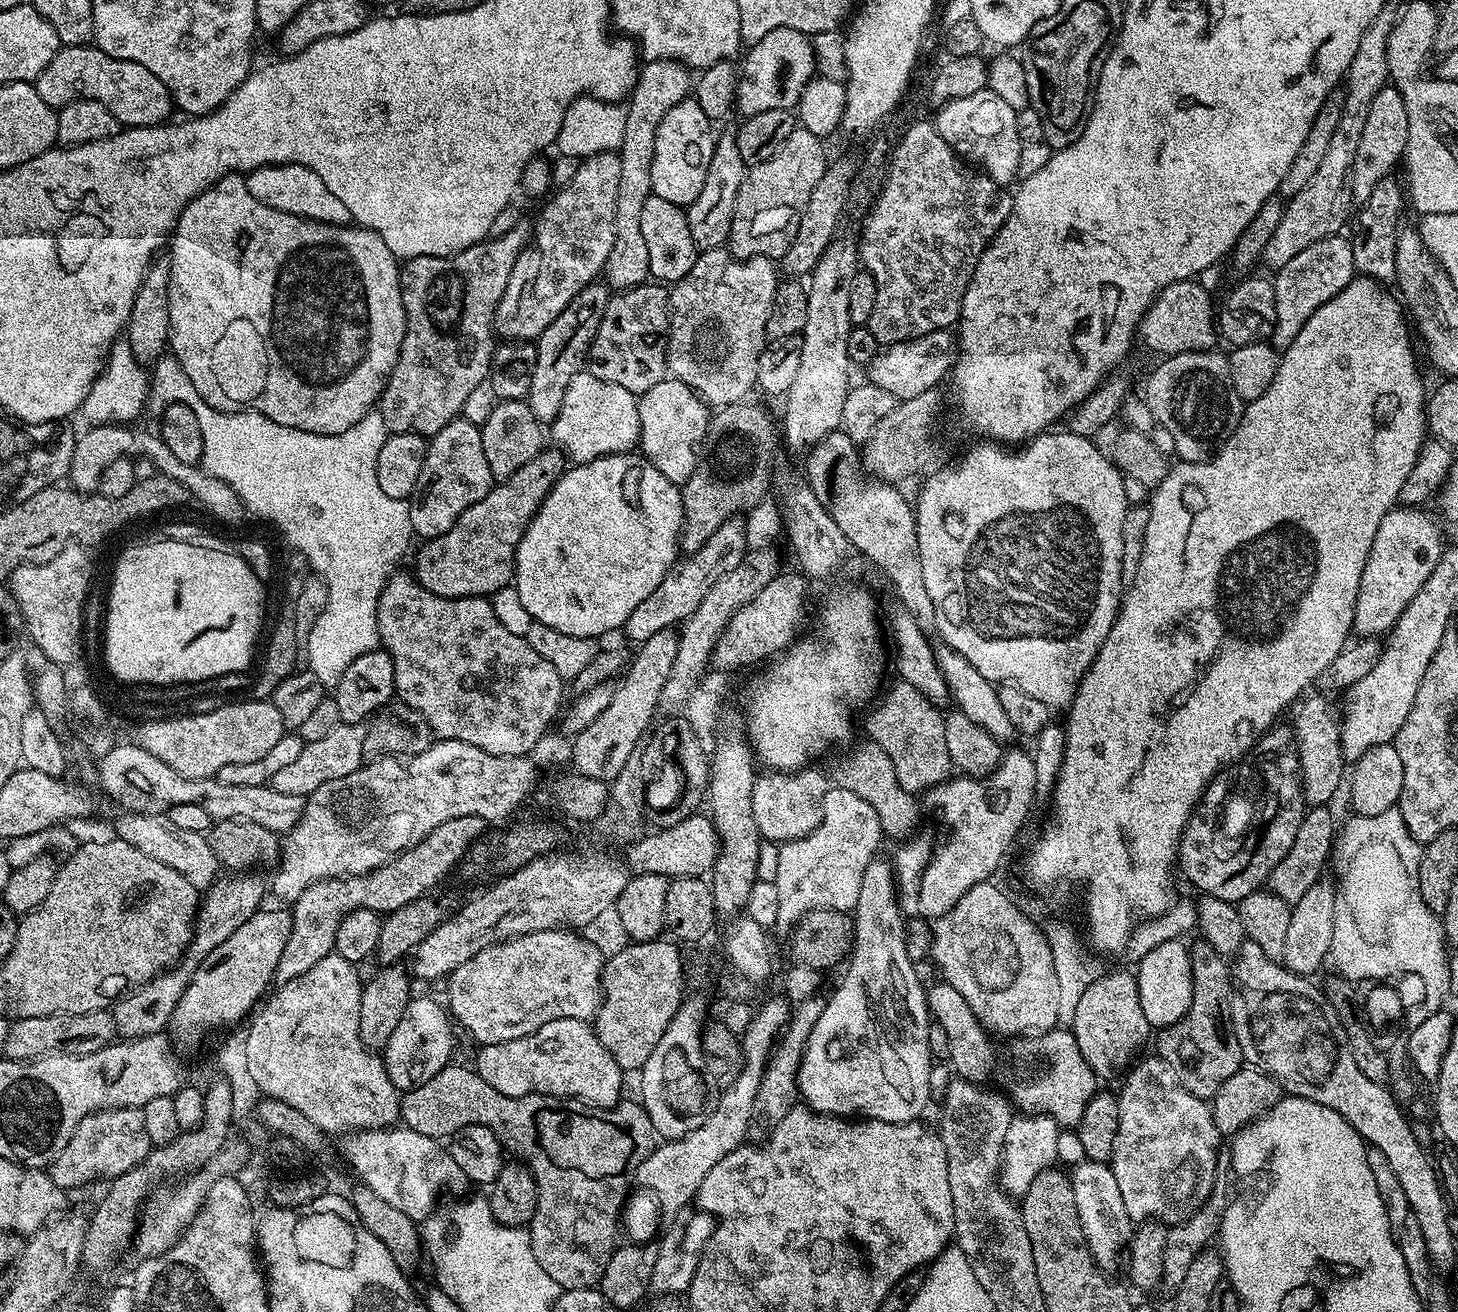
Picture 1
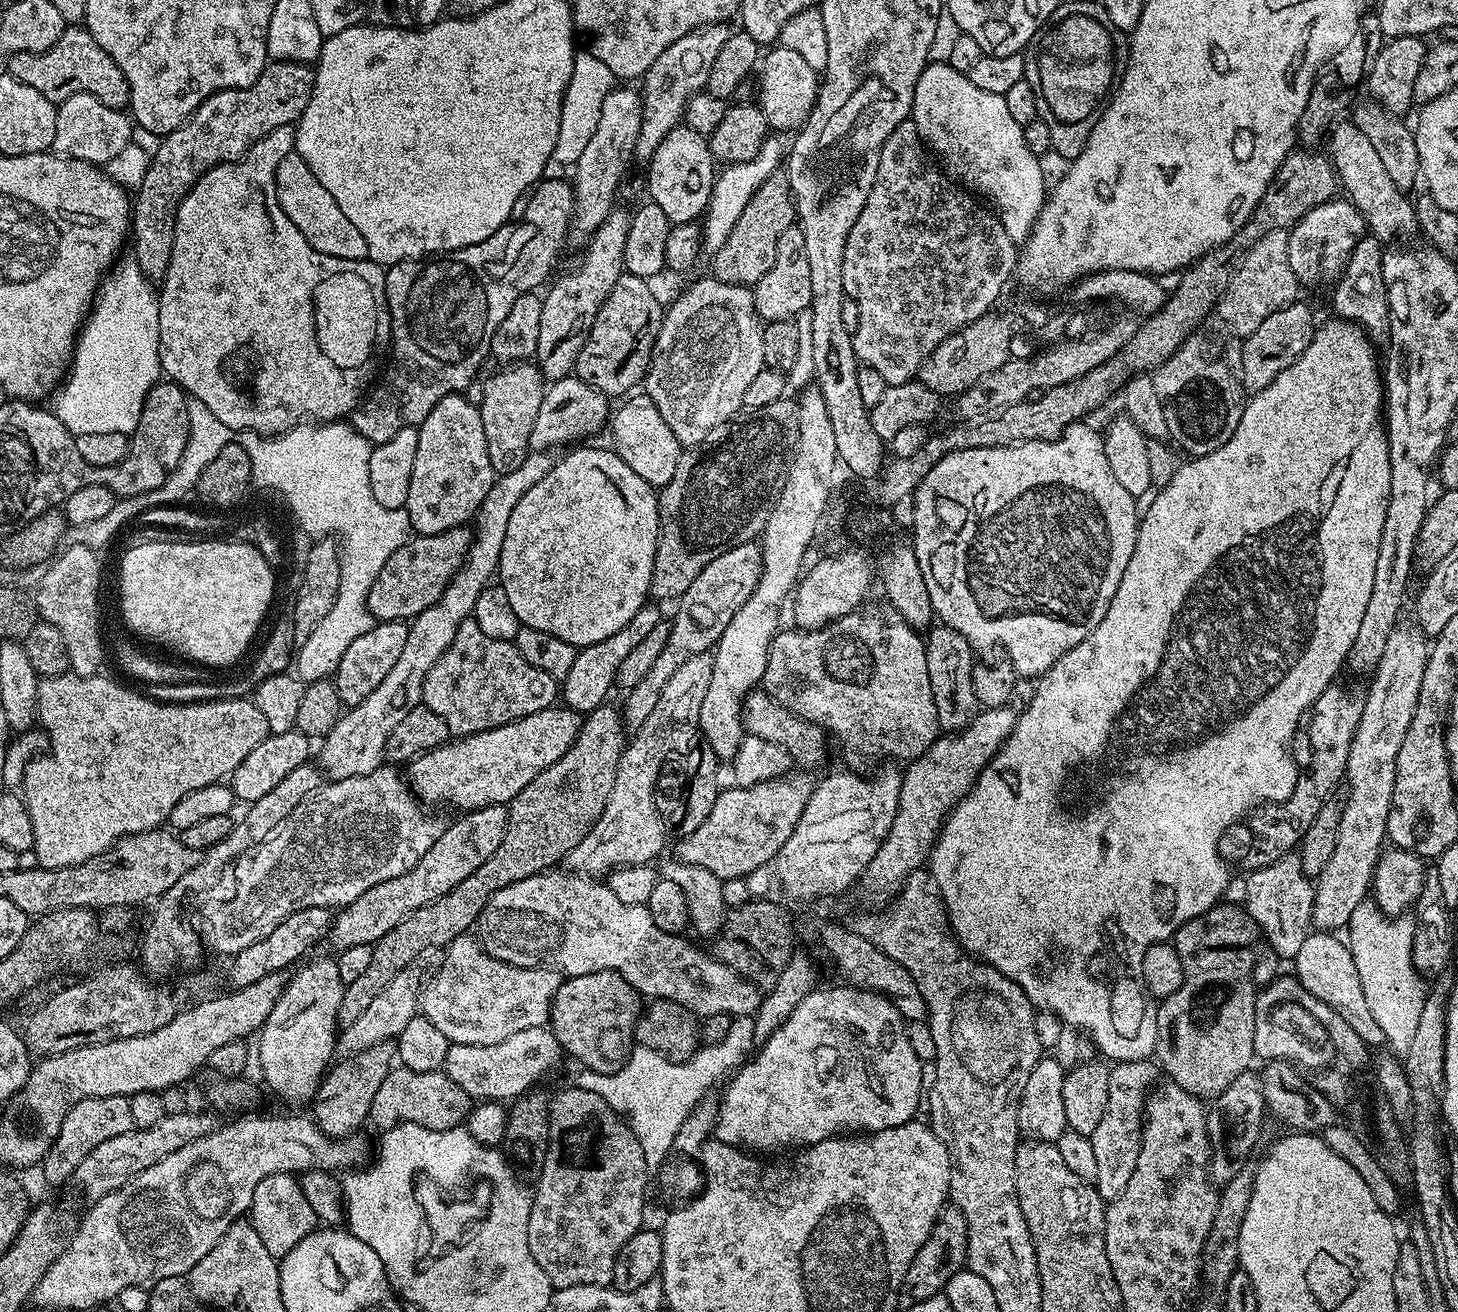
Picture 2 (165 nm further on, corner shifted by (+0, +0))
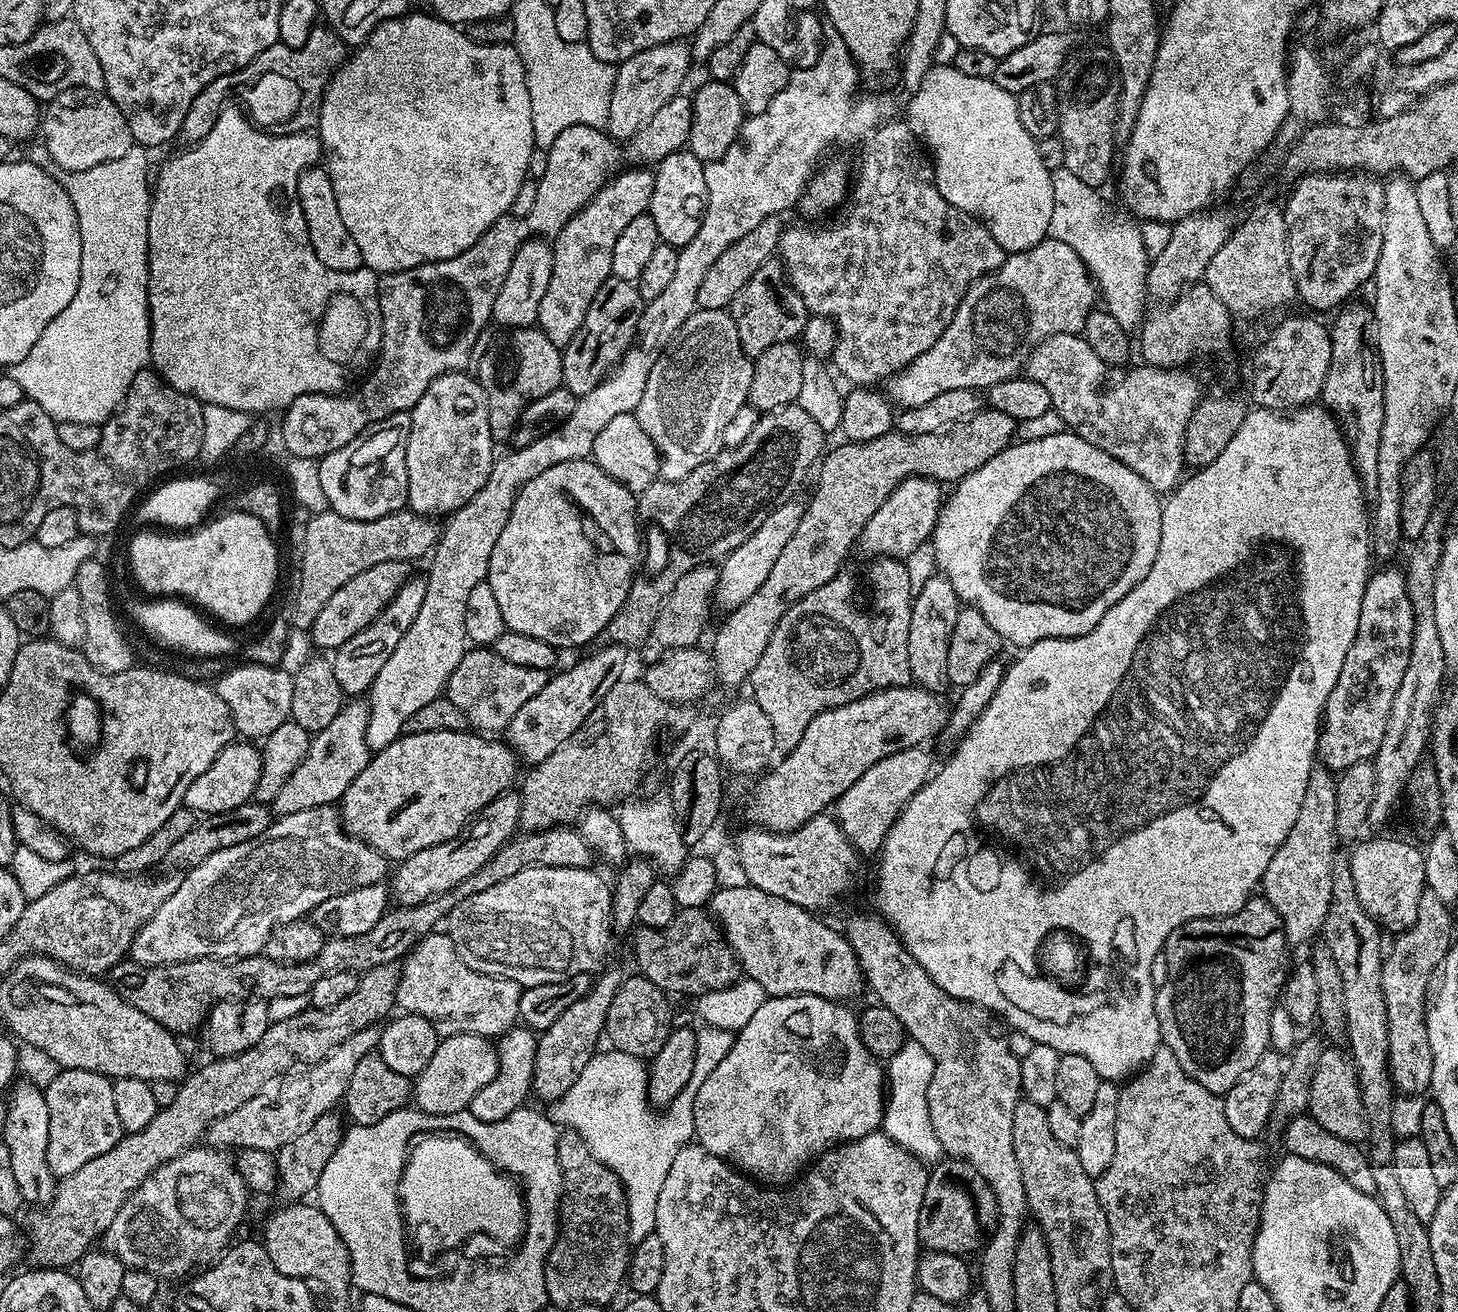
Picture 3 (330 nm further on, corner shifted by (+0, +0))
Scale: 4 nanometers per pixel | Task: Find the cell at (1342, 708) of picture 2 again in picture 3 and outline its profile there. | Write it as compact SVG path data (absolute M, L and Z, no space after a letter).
M1396 568L1373 571L1362 594L1358 634L1354 634L1354 642L1350 642L1346 662L1342 662L1342 674L1338 674L1338 682L1334 682L1334 690L1330 690L1330 698L1324 707L1316 751L1319 763L1329 772L1339 774L1358 762L1371 761L1378 746L1382 746L1382 734L1386 734L1394 694L1398 694L1402 674L1406 674L1410 662L1415 625L1407 575Z

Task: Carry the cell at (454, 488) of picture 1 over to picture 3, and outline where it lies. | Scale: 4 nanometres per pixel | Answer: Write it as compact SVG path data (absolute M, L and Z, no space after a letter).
M467 371L451 372L434 378L411 410L410 438L406 442L407 507L420 516L450 517L490 478L494 441L486 406L488 394L475 375L468 375Z

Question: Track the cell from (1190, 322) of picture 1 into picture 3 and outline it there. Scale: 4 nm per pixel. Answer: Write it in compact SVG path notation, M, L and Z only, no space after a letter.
M1049 238L1038 242L1038 246L1030 246L1030 250L1005 255L998 270L968 287L968 293L962 298L950 326L942 330L942 338L938 338L938 342L934 342L926 354L914 358L910 366L887 381L886 396L901 409L913 408L930 402L930 398L936 398L946 390L987 390L996 382L1021 375L1035 345L1063 332L1083 333L1084 323L1097 300L1098 289L1088 267L1082 258L1078 258L1078 254L1074 254L1074 250L1070 250L1070 246L1066 246L1066 242Z

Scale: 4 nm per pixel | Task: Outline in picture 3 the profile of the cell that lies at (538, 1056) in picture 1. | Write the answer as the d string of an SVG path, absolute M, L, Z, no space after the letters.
M456 1032L445 1036L434 1050L434 1058L426 1062L424 1069L414 1077L412 1100L419 1111L428 1116L445 1116L463 1112L468 1104L494 1078L498 1068L498 1056L493 1041L487 1036L475 1036L469 1032Z

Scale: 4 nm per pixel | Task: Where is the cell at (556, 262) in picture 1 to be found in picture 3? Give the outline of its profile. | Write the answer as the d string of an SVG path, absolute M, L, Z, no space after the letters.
M685 41L662 43L617 65L614 90L610 94L610 114L606 131L613 140L627 142L650 121L670 99L681 95L684 80L692 66L691 47Z

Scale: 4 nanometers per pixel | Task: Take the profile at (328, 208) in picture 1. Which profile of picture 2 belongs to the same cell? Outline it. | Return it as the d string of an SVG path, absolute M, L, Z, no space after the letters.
M293 152L279 163L275 172L276 197L283 212L306 242L313 246L319 253L330 254L332 257L342 258L346 261L358 261L367 259L369 251L366 238L363 238L346 214L338 207L338 202L331 197L330 192L322 182L315 177L310 166L300 155Z

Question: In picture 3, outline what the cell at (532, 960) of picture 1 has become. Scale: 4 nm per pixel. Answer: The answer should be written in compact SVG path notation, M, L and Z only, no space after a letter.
M433 930L421 938L403 957L398 971L400 981L396 987L395 1007L407 1015L426 1018L441 1038L456 1032L499 1038L517 1023L522 985L501 976L487 976L466 966L447 931Z

